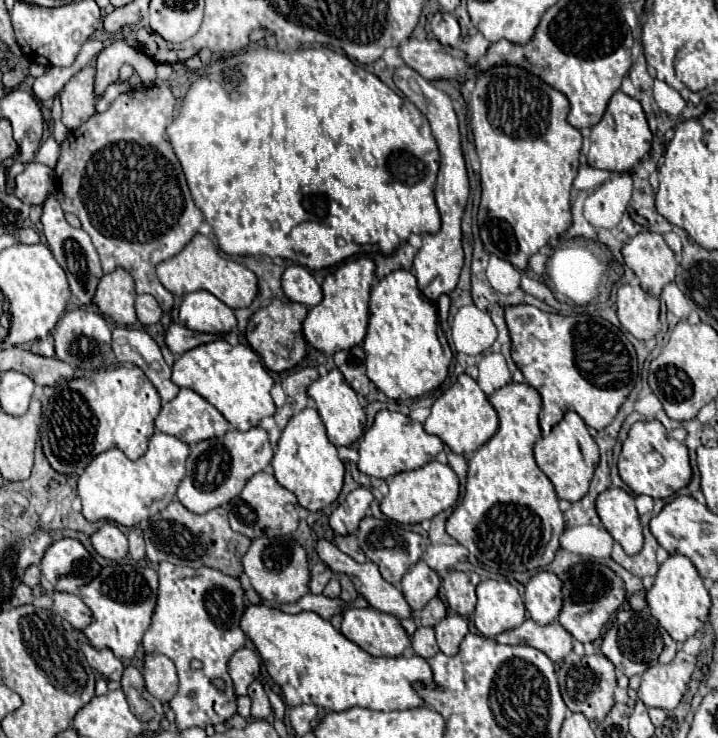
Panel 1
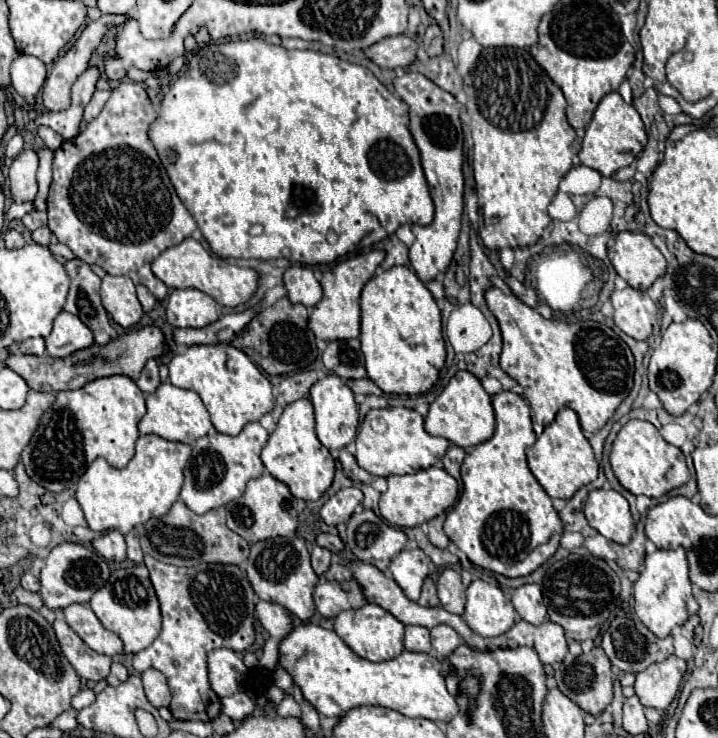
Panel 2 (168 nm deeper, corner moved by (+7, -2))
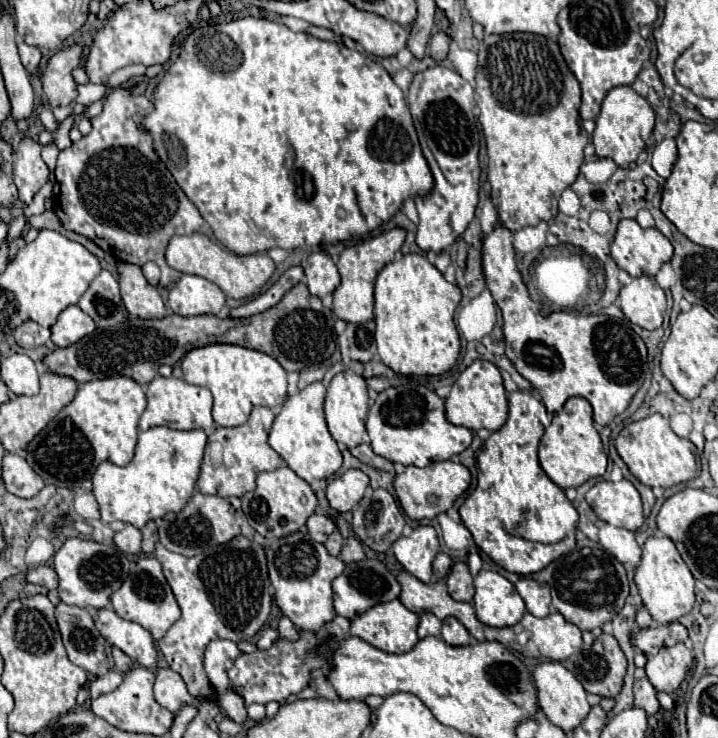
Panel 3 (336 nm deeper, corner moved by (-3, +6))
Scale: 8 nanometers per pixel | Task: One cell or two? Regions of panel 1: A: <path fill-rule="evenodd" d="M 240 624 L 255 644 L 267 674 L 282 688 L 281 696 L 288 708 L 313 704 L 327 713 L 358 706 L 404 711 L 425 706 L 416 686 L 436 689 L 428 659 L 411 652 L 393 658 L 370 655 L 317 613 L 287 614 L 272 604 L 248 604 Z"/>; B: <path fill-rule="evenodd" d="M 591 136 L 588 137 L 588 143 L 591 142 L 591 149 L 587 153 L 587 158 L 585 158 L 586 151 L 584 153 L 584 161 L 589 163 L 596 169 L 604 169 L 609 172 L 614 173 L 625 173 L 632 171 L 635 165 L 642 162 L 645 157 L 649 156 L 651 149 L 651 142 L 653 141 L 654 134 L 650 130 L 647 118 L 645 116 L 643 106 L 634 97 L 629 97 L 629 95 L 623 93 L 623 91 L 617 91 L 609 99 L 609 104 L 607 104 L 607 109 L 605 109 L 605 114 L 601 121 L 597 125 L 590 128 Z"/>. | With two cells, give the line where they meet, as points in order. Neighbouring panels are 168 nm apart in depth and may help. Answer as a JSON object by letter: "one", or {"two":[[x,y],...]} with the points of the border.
{"A":"one","B":"one"}

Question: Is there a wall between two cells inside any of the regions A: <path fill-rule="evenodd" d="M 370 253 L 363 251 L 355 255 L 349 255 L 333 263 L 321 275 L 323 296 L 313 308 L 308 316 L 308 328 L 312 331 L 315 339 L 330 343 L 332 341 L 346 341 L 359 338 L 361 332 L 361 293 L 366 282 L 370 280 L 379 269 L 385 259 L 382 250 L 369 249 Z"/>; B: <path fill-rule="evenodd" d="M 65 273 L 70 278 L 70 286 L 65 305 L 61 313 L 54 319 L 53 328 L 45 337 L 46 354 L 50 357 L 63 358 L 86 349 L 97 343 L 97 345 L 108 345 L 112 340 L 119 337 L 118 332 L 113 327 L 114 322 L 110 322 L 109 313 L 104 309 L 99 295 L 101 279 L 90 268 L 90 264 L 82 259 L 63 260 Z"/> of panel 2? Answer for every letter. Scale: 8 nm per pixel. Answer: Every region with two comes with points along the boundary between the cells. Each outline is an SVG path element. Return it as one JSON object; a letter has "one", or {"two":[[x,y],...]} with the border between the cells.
{"A":"one","B":{"two":[[63,310],[75,314],[91,330],[95,341]]}}

